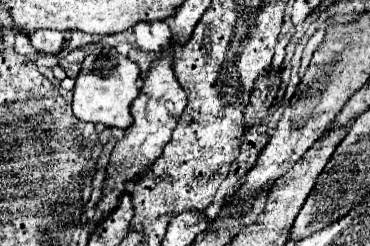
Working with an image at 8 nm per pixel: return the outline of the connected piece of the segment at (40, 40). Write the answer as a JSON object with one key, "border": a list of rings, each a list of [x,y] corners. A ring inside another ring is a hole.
{"border":[[[36,30],[30,36],[32,46],[36,52],[46,52],[46,54],[58,54],[64,44],[64,34],[56,30]]]}

